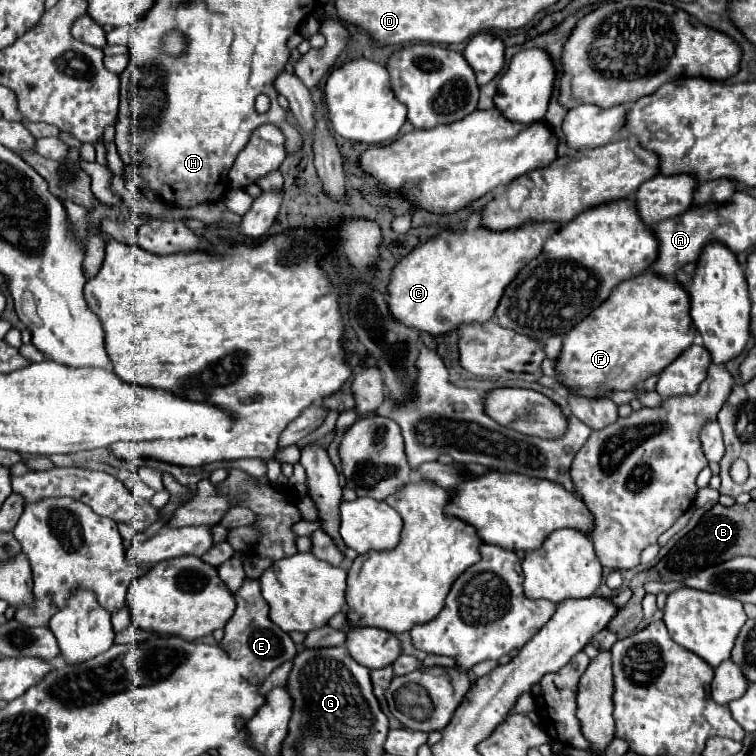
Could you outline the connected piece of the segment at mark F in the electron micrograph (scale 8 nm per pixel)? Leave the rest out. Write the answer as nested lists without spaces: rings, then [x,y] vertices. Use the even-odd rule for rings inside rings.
[[[647,270],[645,274],[613,288],[613,294],[597,310],[567,332],[561,354],[555,362],[555,370],[561,374],[561,384],[567,386],[569,394],[583,398],[605,398],[615,390],[633,390],[639,386],[639,382],[659,374],[683,350],[687,350],[689,344],[693,344],[695,334],[697,330],[689,316],[689,296],[683,286],[675,280],[659,278]]]

